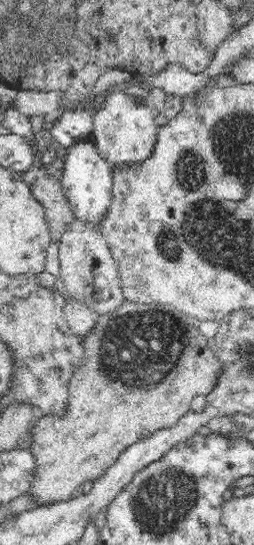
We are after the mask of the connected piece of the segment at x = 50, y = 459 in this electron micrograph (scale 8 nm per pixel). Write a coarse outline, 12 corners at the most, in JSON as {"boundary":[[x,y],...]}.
{"boundary":[[125,299],[84,335],[69,412],[38,415],[40,502],[173,428],[226,364]]}

